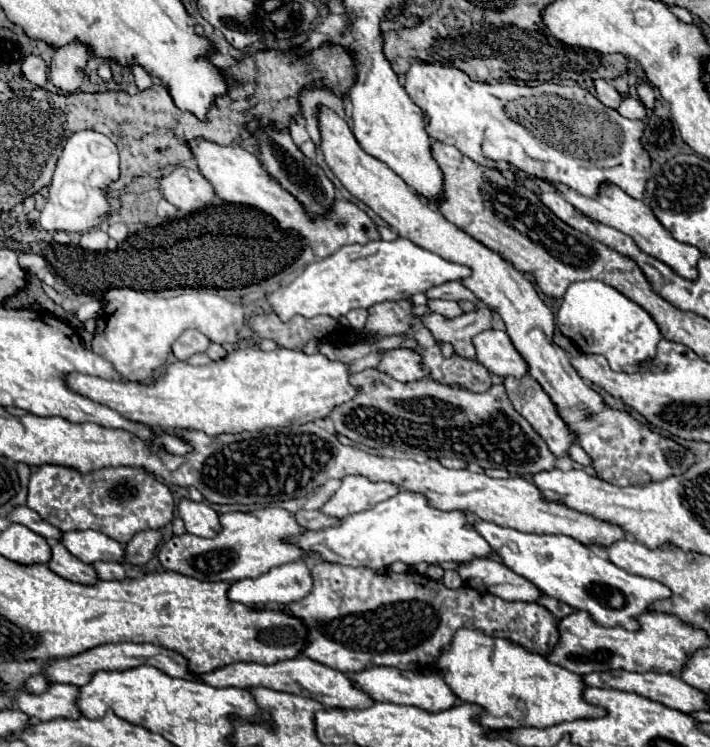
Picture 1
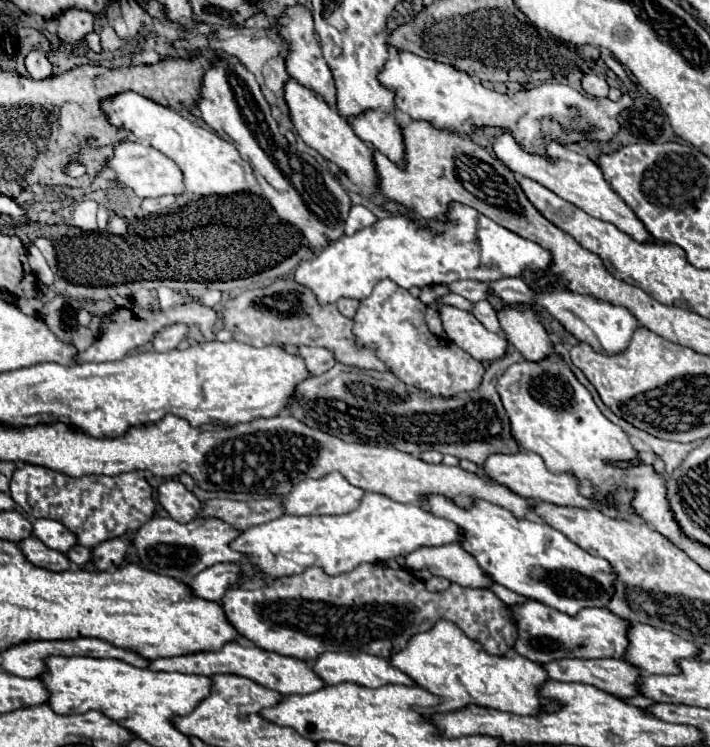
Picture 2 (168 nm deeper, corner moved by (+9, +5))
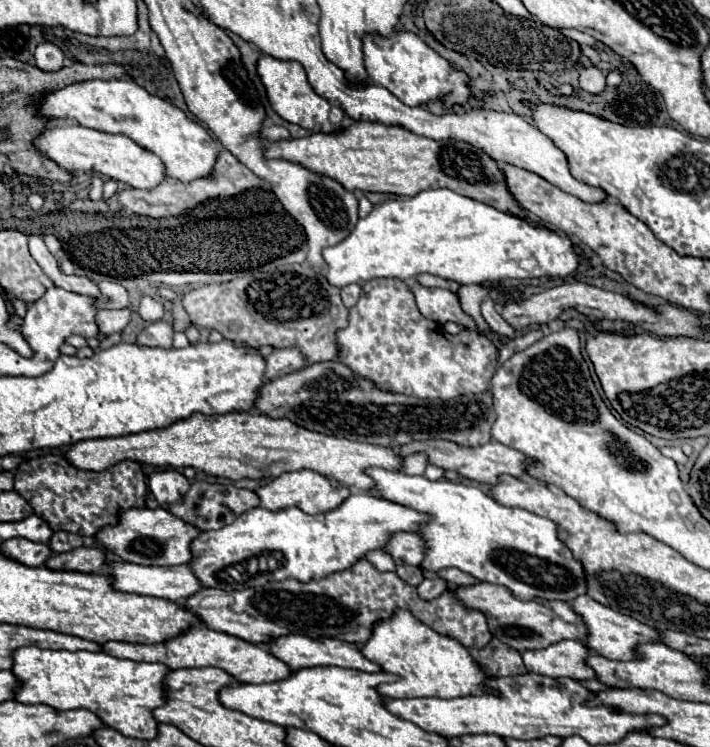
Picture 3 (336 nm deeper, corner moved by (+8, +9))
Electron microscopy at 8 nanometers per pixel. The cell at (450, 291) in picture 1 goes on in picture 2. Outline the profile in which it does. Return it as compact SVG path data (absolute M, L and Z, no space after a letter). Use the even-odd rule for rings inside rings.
M508 277L508 279L500 279L494 283L482 283L482 281L464 281L464 283L452 283L448 285L452 293L466 297L472 303L478 303L482 299L488 297L498 297L506 303L526 303L526 305L534 305L534 307L544 307L548 309L548 313L558 319L576 339L588 343L594 351L604 351L606 355L612 355L616 351L624 351L624 347L628 347L632 333L638 327L636 317L626 309L626 307L618 307L618 305L610 305L606 301L598 301L592 299L590 295L580 295L580 293L572 293L568 289L532 289L530 285L526 285L520 277Z

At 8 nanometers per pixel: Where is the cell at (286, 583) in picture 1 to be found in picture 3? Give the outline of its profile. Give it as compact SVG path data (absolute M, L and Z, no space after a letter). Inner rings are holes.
M113 563L111 569L113 587L127 593L153 595L183 603L189 595L195 595L201 589L197 575L189 571L189 565L145 567L135 563Z

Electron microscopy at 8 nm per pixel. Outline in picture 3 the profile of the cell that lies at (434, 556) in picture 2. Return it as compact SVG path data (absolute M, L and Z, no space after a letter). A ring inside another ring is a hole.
M395 533L385 551L393 555L397 565L421 565L425 559L425 541L417 533Z

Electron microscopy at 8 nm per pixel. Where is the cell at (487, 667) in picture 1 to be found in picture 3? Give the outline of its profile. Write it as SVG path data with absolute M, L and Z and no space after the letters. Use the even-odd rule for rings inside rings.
M397 609L393 619L389 621L379 621L373 629L371 639L361 647L361 653L379 663L387 673L395 673L401 677L399 683L385 683L379 685L379 693L387 695L389 699L413 699L413 697L441 697L441 699L453 699L453 697L467 697L467 695L483 695L483 693L491 693L491 695L499 695L497 689L489 687L485 681L493 679L491 675L487 675L485 671L481 671L481 667L477 667L477 663L473 663L473 657L469 653L469 649L461 643L457 643L457 639L449 637L449 635L437 635L437 631L433 631L431 627L425 627L425 623L421 623L411 611L401 611Z

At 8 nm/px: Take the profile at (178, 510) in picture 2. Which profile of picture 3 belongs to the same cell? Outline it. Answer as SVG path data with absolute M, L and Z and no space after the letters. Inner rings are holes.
M163 469L149 475L149 489L155 495L159 507L165 507L165 503L179 503L189 487L191 483L175 469Z

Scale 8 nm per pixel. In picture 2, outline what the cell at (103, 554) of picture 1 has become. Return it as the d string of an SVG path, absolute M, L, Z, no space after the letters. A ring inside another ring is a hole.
M38 519L32 527L32 535L40 539L46 547L56 549L60 553L66 553L70 547L76 545L76 539L72 539L72 535L64 531L64 525L52 519Z

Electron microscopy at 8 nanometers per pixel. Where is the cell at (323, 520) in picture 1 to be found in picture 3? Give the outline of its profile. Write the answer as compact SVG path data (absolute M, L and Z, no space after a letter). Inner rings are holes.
M195 481L191 485L191 489L187 491L187 495L183 497L183 501L171 505L169 511L187 523L193 523L201 531L211 531L211 529L221 529L221 527L233 523L233 519L237 519L237 515L243 515L245 511L249 511L257 505L259 505L257 495L253 495L253 491L249 491L249 489L237 489L233 485L217 485L217 483L207 483L207 481L203 481L203 483Z

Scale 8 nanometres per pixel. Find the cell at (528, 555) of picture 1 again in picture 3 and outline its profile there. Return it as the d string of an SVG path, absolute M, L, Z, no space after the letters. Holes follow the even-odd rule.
M377 467L367 469L367 473L377 483L373 493L433 515L433 521L419 531L427 543L423 569L439 571L457 567L479 581L511 589L519 599L553 599L569 603L577 595L587 593L583 563L575 559L565 541L559 539L557 523L551 519L543 519L525 509L505 507L473 485L451 483L447 479L429 481L427 477L411 477Z

